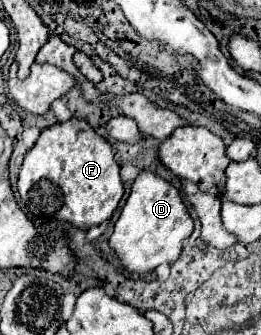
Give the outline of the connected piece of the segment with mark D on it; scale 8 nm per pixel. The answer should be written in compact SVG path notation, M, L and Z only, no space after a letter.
M142 170L132 184L132 192L114 226L110 246L130 272L150 272L160 264L172 264L182 250L182 242L192 234L194 222L182 202L180 190L166 182L162 176Z

